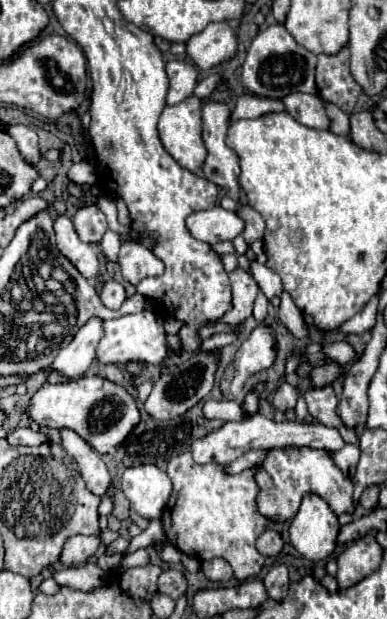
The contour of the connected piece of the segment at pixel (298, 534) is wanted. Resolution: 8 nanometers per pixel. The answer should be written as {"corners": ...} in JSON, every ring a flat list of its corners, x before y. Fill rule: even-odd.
{"corners":[[306,494,290,524,292,546,308,560,328,558,336,548,338,518,318,494]]}

